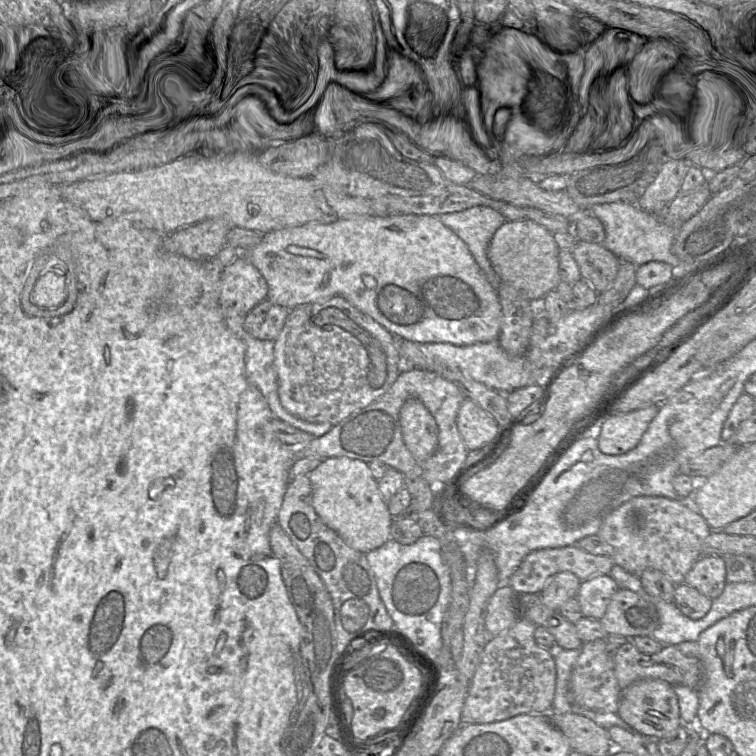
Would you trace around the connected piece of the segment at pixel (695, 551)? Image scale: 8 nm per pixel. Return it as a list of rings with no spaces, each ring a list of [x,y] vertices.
[[[639,496],[623,503],[603,521],[597,535],[612,547],[612,560],[626,571],[639,576],[646,569],[663,572],[675,585],[684,582],[685,576],[701,558],[701,547],[711,533],[705,519],[681,501],[660,496]]]

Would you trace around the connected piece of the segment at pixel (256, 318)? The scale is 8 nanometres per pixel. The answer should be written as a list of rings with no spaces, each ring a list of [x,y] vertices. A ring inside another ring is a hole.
[[[265,297],[244,316],[244,326],[255,337],[274,340],[283,328],[290,309]]]

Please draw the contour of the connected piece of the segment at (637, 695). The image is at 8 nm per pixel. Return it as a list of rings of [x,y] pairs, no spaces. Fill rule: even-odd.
[[[660,679],[638,680],[621,692],[616,712],[635,732],[651,738],[668,736],[680,726],[678,700],[671,684]]]

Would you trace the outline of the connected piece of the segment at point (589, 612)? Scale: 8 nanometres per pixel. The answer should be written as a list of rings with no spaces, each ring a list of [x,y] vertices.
[[[598,575],[582,581],[576,598],[583,617],[600,620],[618,590],[617,583],[610,575]]]

